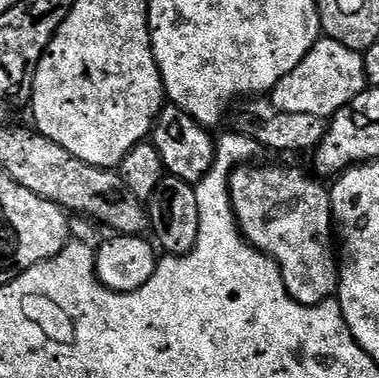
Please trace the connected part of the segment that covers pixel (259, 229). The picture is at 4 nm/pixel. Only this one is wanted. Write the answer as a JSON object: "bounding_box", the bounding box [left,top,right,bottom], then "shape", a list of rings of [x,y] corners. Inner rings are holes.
{"bounding_box":[228,164,338,306],"shape":[[[245,164],[232,172],[232,179],[228,182],[228,189],[232,192],[232,207],[236,213],[236,222],[240,231],[244,233],[252,245],[258,247],[261,252],[268,254],[278,264],[282,272],[282,280],[288,289],[288,295],[298,304],[303,306],[317,306],[319,302],[329,301],[338,290],[338,246],[334,241],[334,223],[332,220],[332,195],[327,185],[323,186],[315,177],[307,178],[300,170],[292,166],[260,166],[261,164]]]}

